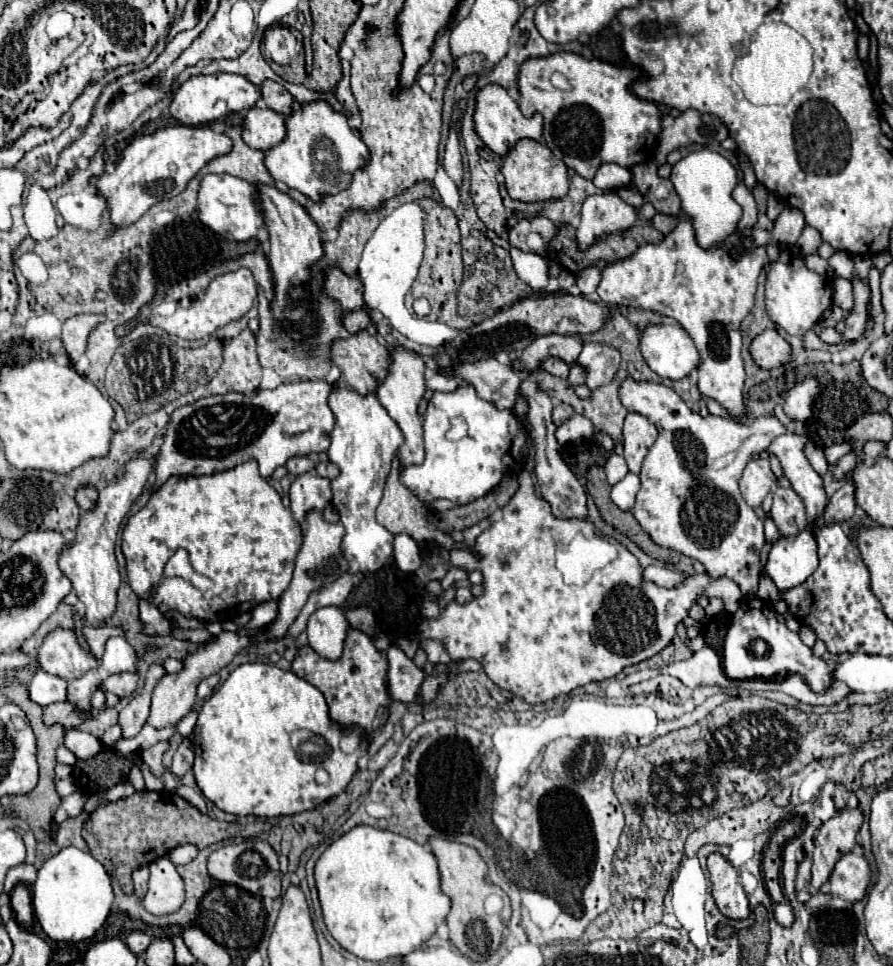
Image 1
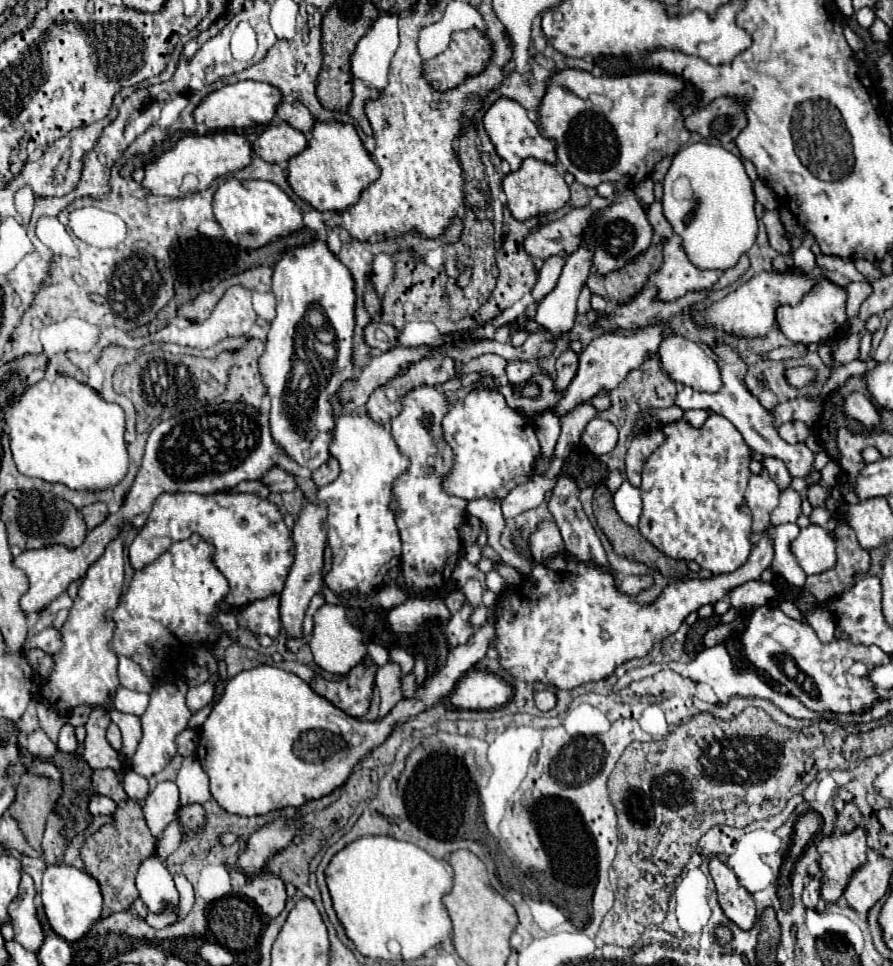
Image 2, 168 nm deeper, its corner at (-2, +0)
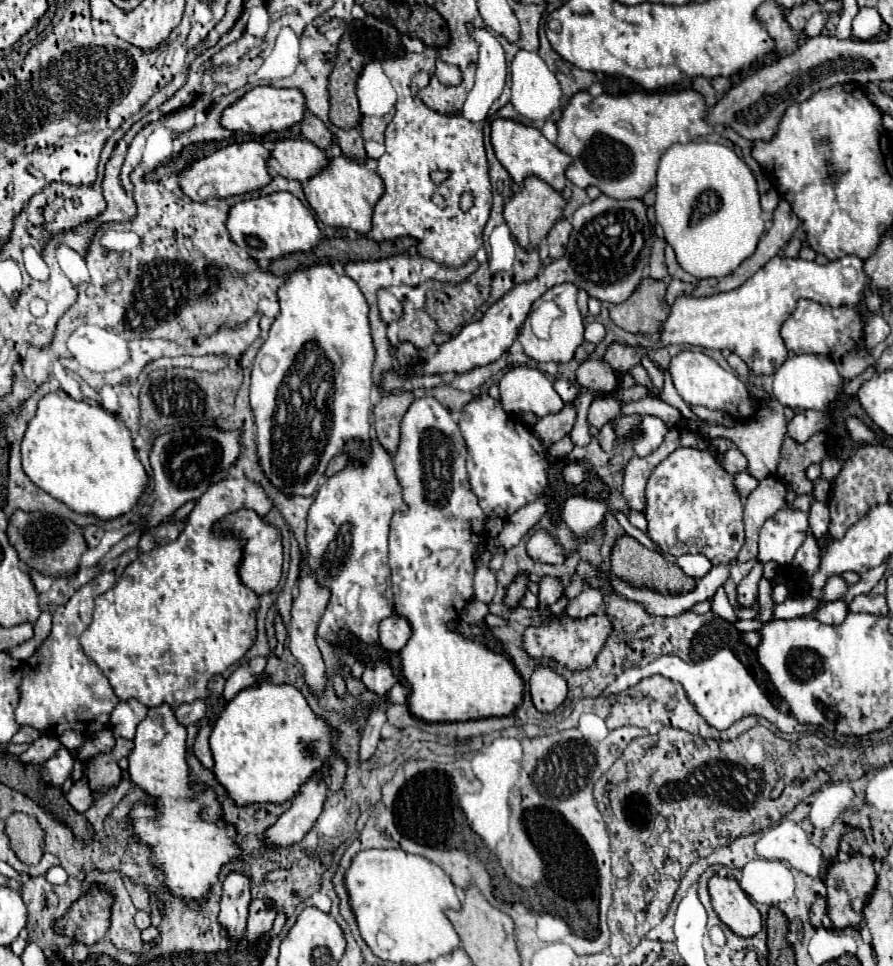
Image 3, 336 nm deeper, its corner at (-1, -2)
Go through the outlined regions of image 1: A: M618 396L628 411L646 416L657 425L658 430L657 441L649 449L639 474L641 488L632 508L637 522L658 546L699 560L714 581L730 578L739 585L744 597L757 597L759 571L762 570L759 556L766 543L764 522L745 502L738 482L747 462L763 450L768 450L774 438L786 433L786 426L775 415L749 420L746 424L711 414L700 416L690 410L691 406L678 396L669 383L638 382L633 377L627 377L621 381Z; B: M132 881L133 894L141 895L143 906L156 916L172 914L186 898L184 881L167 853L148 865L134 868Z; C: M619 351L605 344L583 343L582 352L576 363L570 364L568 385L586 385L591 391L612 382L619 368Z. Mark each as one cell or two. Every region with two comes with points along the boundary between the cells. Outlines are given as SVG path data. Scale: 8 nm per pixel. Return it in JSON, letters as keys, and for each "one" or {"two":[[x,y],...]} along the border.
{"A":"one","B":{"two":[[148,864],[149,877],[143,898]]},"C":{"two":[[576,363],[580,363],[586,370],[586,384]]}}

